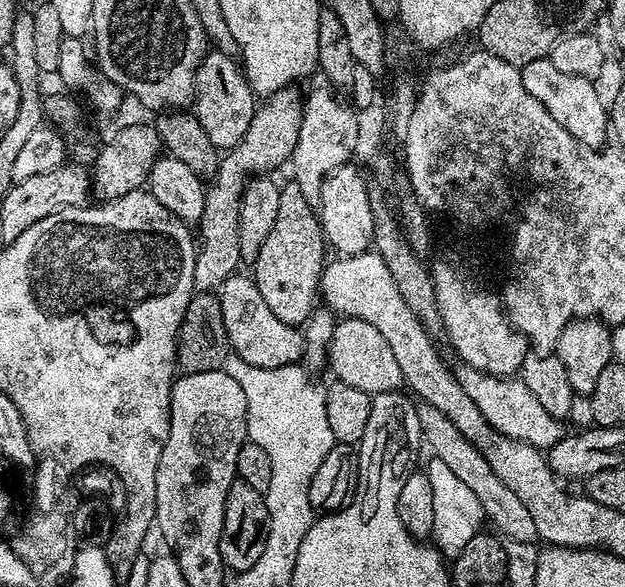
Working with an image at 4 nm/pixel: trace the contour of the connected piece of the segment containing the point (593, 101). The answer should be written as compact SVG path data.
M549 57L532 60L527 66L521 67L521 72L526 91L536 96L540 104L544 104L544 108L550 113L552 120L556 120L556 124L568 128L568 132L572 132L572 136L576 136L580 144L588 144L595 148L607 145L608 106L605 101L602 103L602 98L594 87L597 85L591 79L568 76L568 72L560 72L560 68L556 68L556 64L552 64Z

